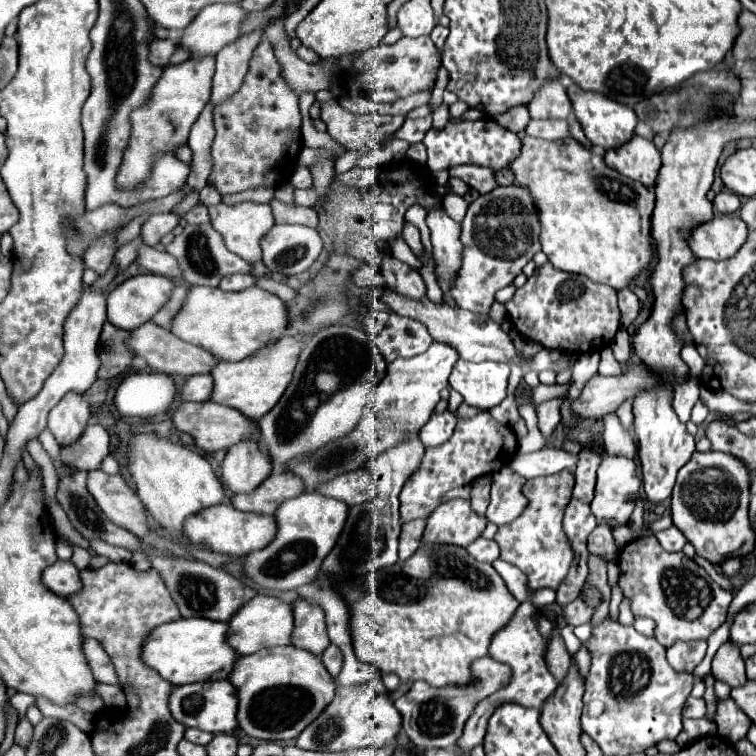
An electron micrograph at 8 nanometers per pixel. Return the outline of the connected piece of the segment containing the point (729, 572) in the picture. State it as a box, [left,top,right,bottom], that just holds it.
[722,558,742,578]

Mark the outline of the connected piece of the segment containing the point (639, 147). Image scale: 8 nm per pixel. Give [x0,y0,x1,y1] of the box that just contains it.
[604,134,662,188]

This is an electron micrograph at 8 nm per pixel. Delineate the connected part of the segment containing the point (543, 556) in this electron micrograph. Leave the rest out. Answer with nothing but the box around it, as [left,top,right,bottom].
[494,470,574,592]

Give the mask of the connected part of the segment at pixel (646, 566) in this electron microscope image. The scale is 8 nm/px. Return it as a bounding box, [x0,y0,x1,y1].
[618,536,732,648]

